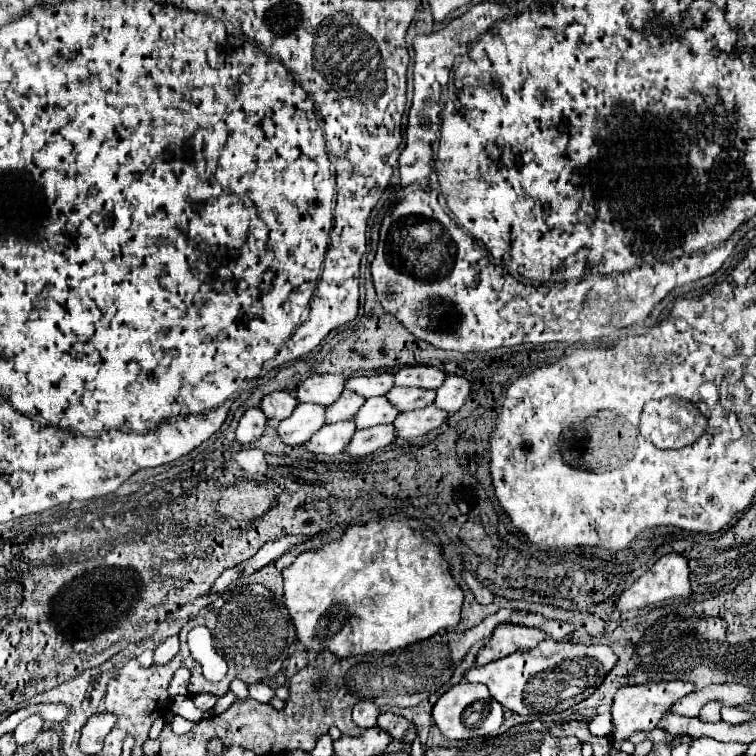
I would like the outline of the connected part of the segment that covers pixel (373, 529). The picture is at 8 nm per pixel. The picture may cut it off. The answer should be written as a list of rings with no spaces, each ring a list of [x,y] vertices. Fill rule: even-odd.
[[[394,516],[394,518],[380,518],[362,526],[350,526],[344,530],[342,538],[330,544],[324,544],[316,550],[308,550],[298,554],[298,558],[292,562],[292,566],[284,568],[282,576],[284,576],[284,606],[290,612],[292,624],[296,628],[296,638],[300,644],[304,644],[304,648],[308,652],[320,654],[324,650],[334,652],[338,658],[350,658],[350,656],[358,656],[358,654],[368,654],[368,652],[390,652],[396,648],[404,648],[408,644],[414,644],[418,640],[426,640],[430,636],[434,636],[440,628],[454,628],[460,622],[460,608],[462,608],[462,590],[456,586],[448,564],[442,560],[440,556],[440,546],[438,542],[430,542],[424,538],[422,534],[424,524],[420,520],[410,520],[404,516]]]

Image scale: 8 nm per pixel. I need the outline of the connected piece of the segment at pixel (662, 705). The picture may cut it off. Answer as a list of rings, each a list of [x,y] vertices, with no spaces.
[[[650,682],[650,684],[642,684],[642,686],[622,686],[616,696],[614,696],[614,704],[612,704],[612,732],[608,734],[610,742],[624,742],[628,740],[632,734],[638,732],[650,732],[658,720],[664,716],[664,712],[668,712],[668,708],[680,700],[682,696],[686,696],[694,686],[688,682]]]

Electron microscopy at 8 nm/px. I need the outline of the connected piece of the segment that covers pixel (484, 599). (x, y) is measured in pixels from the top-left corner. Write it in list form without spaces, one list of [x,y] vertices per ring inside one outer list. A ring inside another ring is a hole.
[[[462,570],[462,580],[468,584],[468,588],[472,590],[474,598],[480,602],[480,604],[490,604],[494,600],[494,596],[490,594],[490,590],[486,586],[482,586],[468,570]]]

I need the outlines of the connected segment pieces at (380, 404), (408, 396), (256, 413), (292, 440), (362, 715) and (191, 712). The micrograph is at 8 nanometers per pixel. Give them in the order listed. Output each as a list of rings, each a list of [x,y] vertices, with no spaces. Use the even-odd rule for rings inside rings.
[[[378,396],[378,398],[368,398],[352,420],[356,422],[356,430],[360,428],[364,430],[378,424],[392,424],[396,416],[398,410],[384,396]]]
[[[392,388],[388,394],[384,394],[400,412],[406,410],[418,410],[424,406],[430,406],[434,402],[436,390],[422,390],[422,388]]]
[[[260,408],[246,410],[238,428],[236,428],[236,442],[238,444],[250,444],[250,442],[258,440],[264,432],[264,426],[266,426],[266,418],[260,412]]]
[[[298,404],[292,416],[278,422],[276,432],[286,446],[302,446],[324,424],[324,406]]]
[[[364,700],[364,702],[358,702],[358,704],[354,706],[352,718],[354,718],[356,726],[360,726],[360,728],[374,728],[378,714],[380,714],[378,706],[376,706],[374,702]]]
[[[176,696],[176,698],[172,698],[172,700],[170,700],[170,708],[172,708],[178,716],[188,718],[188,720],[194,720],[194,722],[198,722],[198,720],[202,718],[202,712],[196,710],[196,706],[194,706],[194,702],[192,702],[190,696]]]

